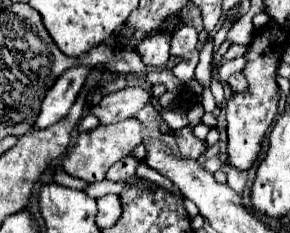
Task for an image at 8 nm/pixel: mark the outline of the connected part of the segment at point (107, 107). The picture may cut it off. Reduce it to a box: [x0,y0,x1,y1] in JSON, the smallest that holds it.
[90,88,150,124]

